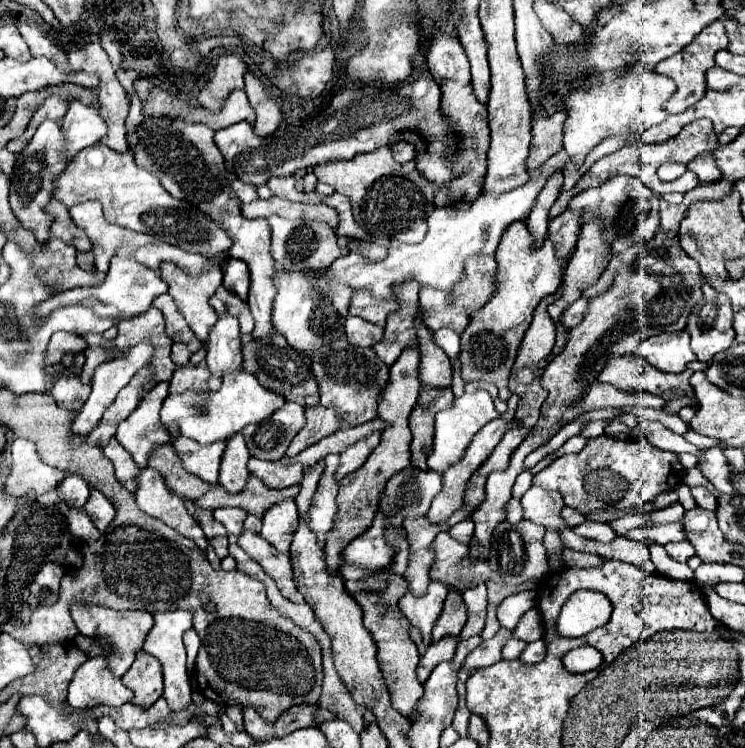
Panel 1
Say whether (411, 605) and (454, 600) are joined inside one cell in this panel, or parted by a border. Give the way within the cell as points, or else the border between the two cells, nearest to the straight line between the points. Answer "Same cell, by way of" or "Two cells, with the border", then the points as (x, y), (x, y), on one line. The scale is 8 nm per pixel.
Two cells, with the border (432, 643), (432, 629), (433, 626), (437, 623), (439, 616), (441, 615), (443, 604), (445, 603), (445, 598), (449, 593), (449, 587)

